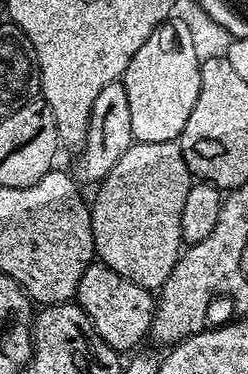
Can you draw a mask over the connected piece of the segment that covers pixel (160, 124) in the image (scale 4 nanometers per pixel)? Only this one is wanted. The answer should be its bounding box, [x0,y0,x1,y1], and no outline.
[121,19,201,141]

